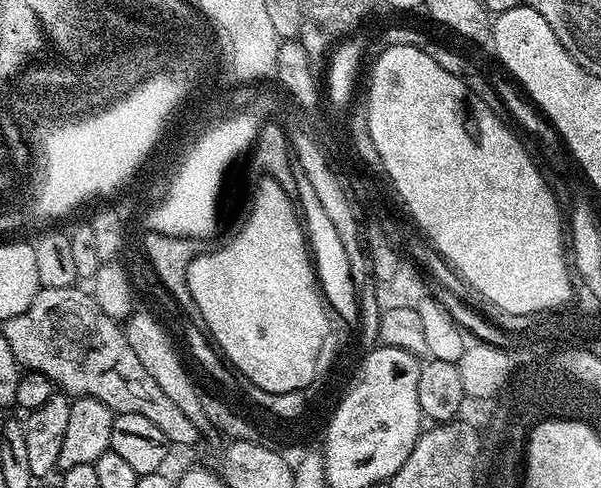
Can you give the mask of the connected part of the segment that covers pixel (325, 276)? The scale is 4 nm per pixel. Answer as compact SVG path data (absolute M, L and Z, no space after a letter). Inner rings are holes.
M303 179L296 183L298 185L297 193L295 189L295 201L299 206L300 216L303 218L303 228L311 250L311 260L317 274L321 296L325 298L328 308L336 316L338 313L343 320L356 322L359 317L357 288L351 275L351 267L347 263L347 251L343 251L343 243L339 243L339 231L335 231L331 219L327 219L327 211L323 211L323 203L319 203L319 195L315 195L311 183Z

